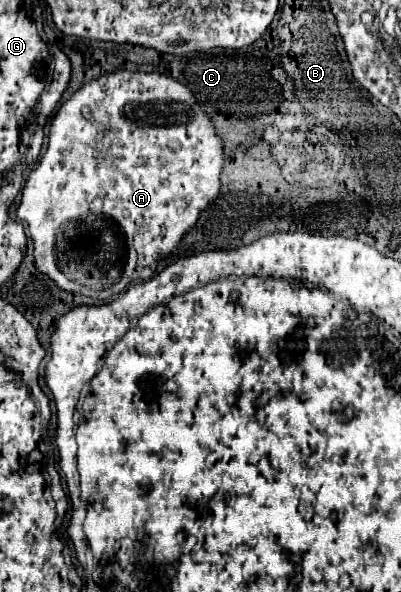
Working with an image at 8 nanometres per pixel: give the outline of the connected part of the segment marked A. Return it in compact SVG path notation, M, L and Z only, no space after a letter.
M120 69L84 83L76 91L76 95L72 95L66 103L60 105L58 113L54 115L50 125L48 151L38 161L38 167L32 169L28 179L24 181L22 199L16 209L18 221L28 223L28 231L34 247L34 267L46 277L50 277L62 291L80 293L100 301L110 301L112 297L124 293L134 281L148 281L154 275L158 261L166 259L180 245L180 241L196 225L200 211L204 211L218 197L222 167L224 167L224 143L216 135L214 121L198 103L194 93L180 81L166 77L162 73L142 73L142 71L132 73L128 69Z

